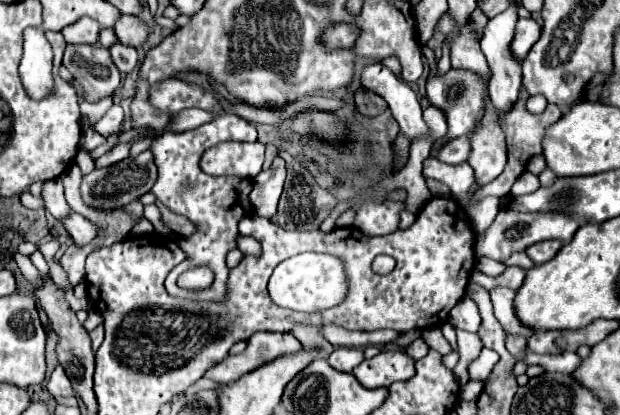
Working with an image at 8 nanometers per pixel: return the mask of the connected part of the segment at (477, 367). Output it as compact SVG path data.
M484 347L482 353L468 365L468 375L470 375L470 379L472 379L472 381L484 381L484 379L490 375L490 371L492 371L492 367L496 365L498 359L500 359L500 357L498 357L496 351Z

